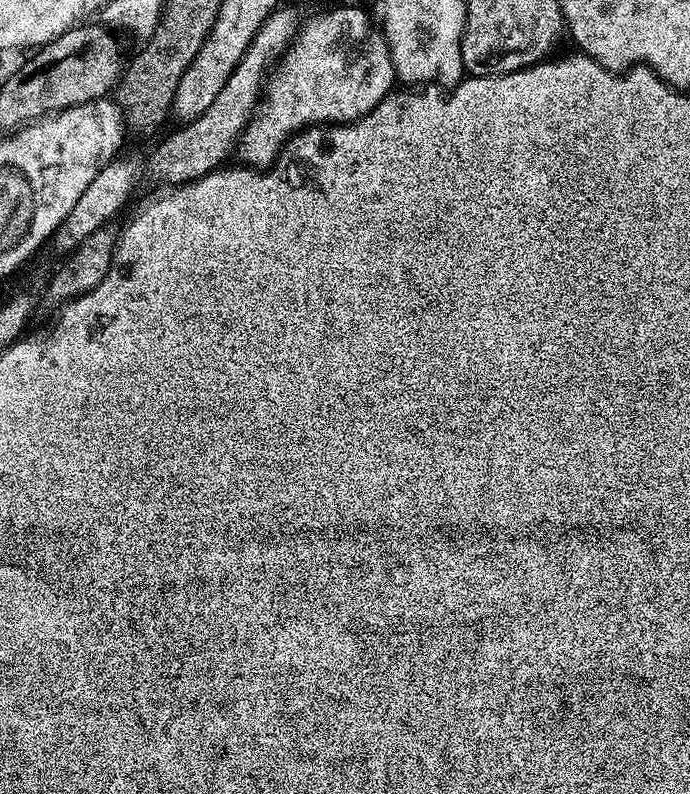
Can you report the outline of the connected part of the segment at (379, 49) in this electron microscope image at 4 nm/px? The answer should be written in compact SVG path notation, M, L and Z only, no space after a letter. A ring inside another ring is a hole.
M383 35L372 40L370 46L370 58L372 58L372 78L366 76L366 88L368 96L270 96L269 88L265 87L262 99L258 107L253 111L248 125L240 133L238 149L245 165L256 170L264 170L275 164L280 151L285 144L296 135L297 132L305 131L313 126L328 126L338 124L350 124L367 117L371 109L380 103L393 91L398 77L392 59L388 53L388 42ZM332 120L332 121L331 121Z

